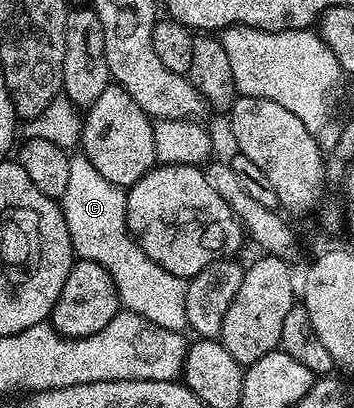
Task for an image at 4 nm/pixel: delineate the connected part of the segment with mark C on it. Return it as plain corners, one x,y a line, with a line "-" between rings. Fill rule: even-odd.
83,153
74,154
69,165
66,193
61,198
74,254
84,261
97,262
112,275
122,306
151,324
182,332
187,326
186,280
171,275
150,259
133,238
126,223
126,192
105,179

